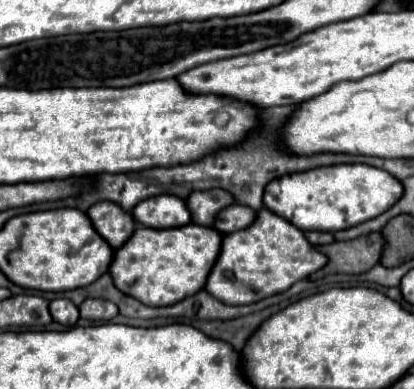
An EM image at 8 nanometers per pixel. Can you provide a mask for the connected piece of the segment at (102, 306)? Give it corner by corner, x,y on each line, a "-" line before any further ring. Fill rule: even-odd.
85,299
79,307
83,319
91,321
109,321
117,315
117,305
105,299

